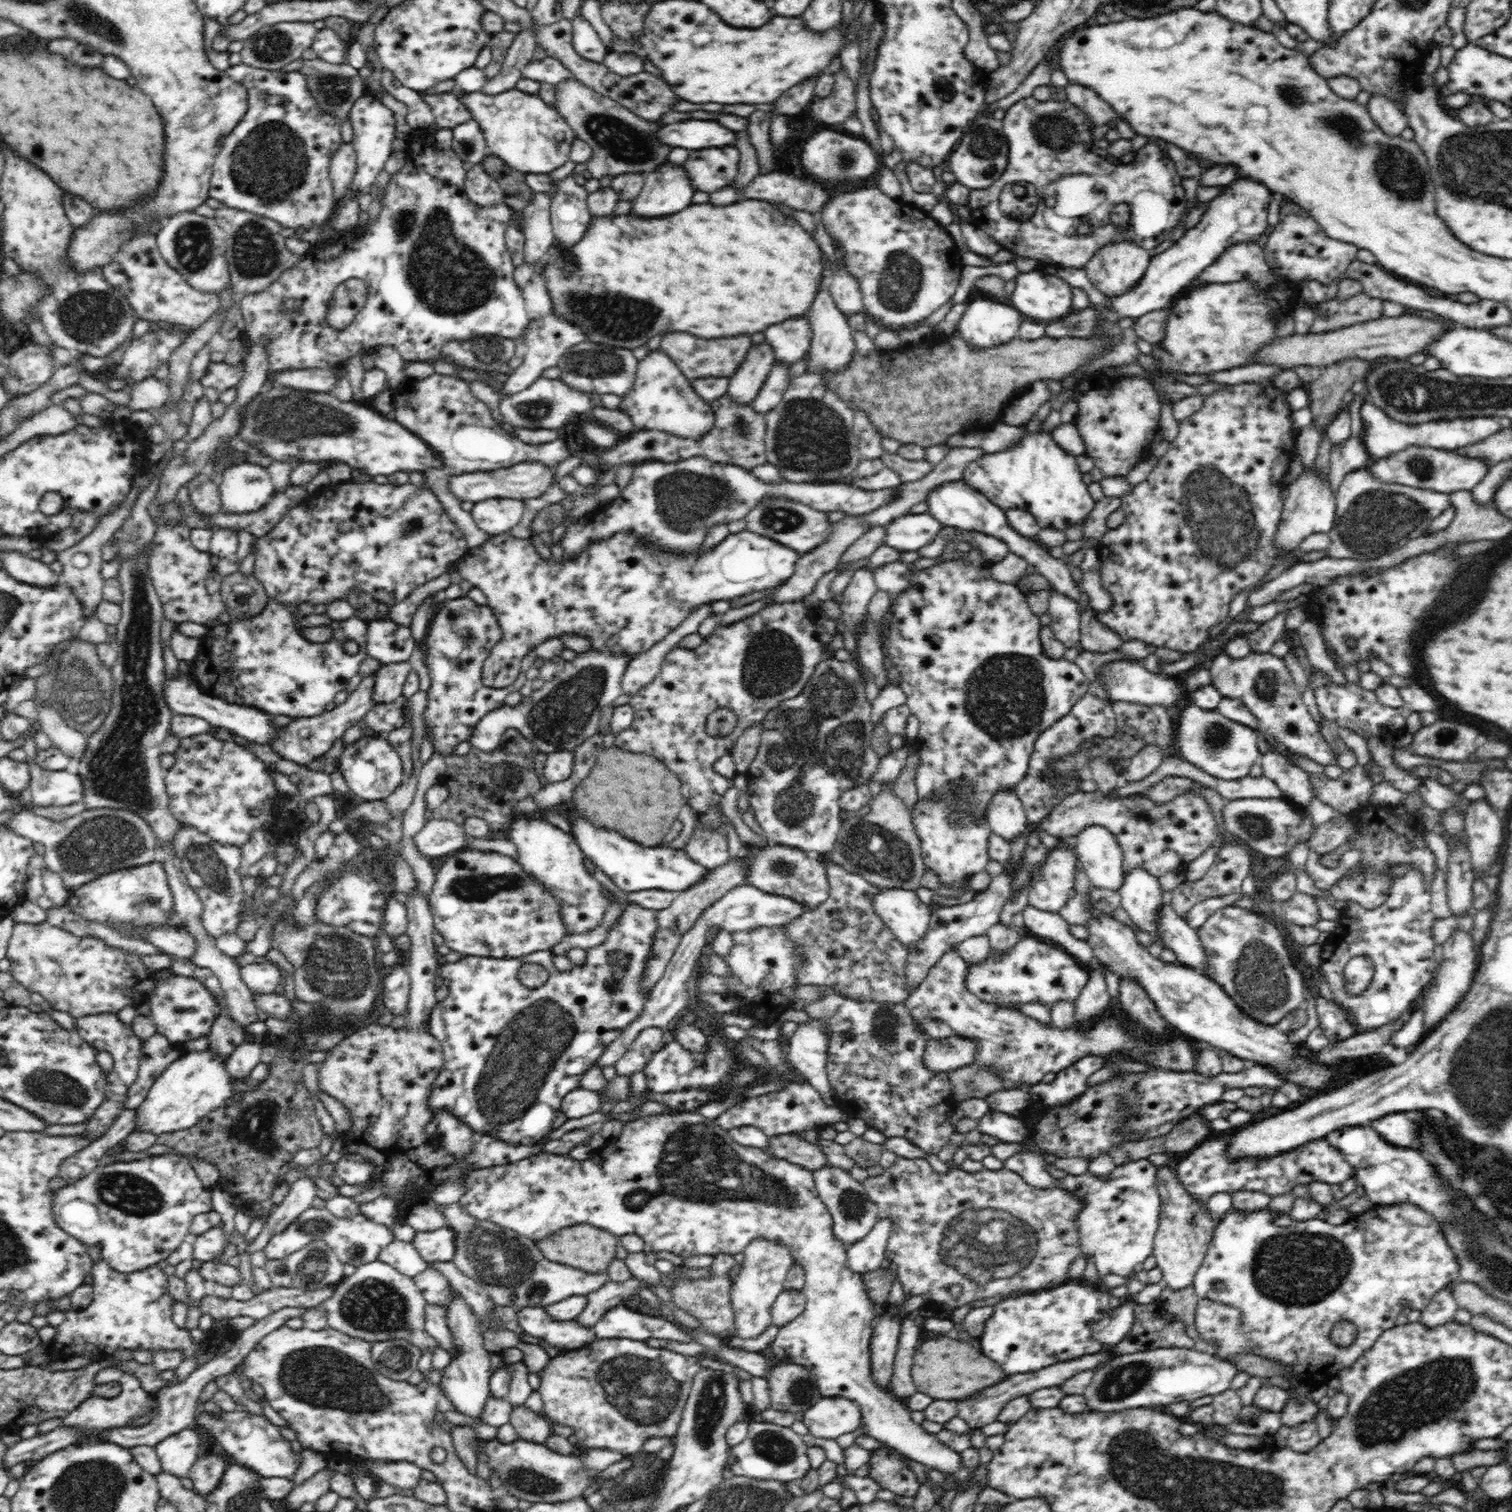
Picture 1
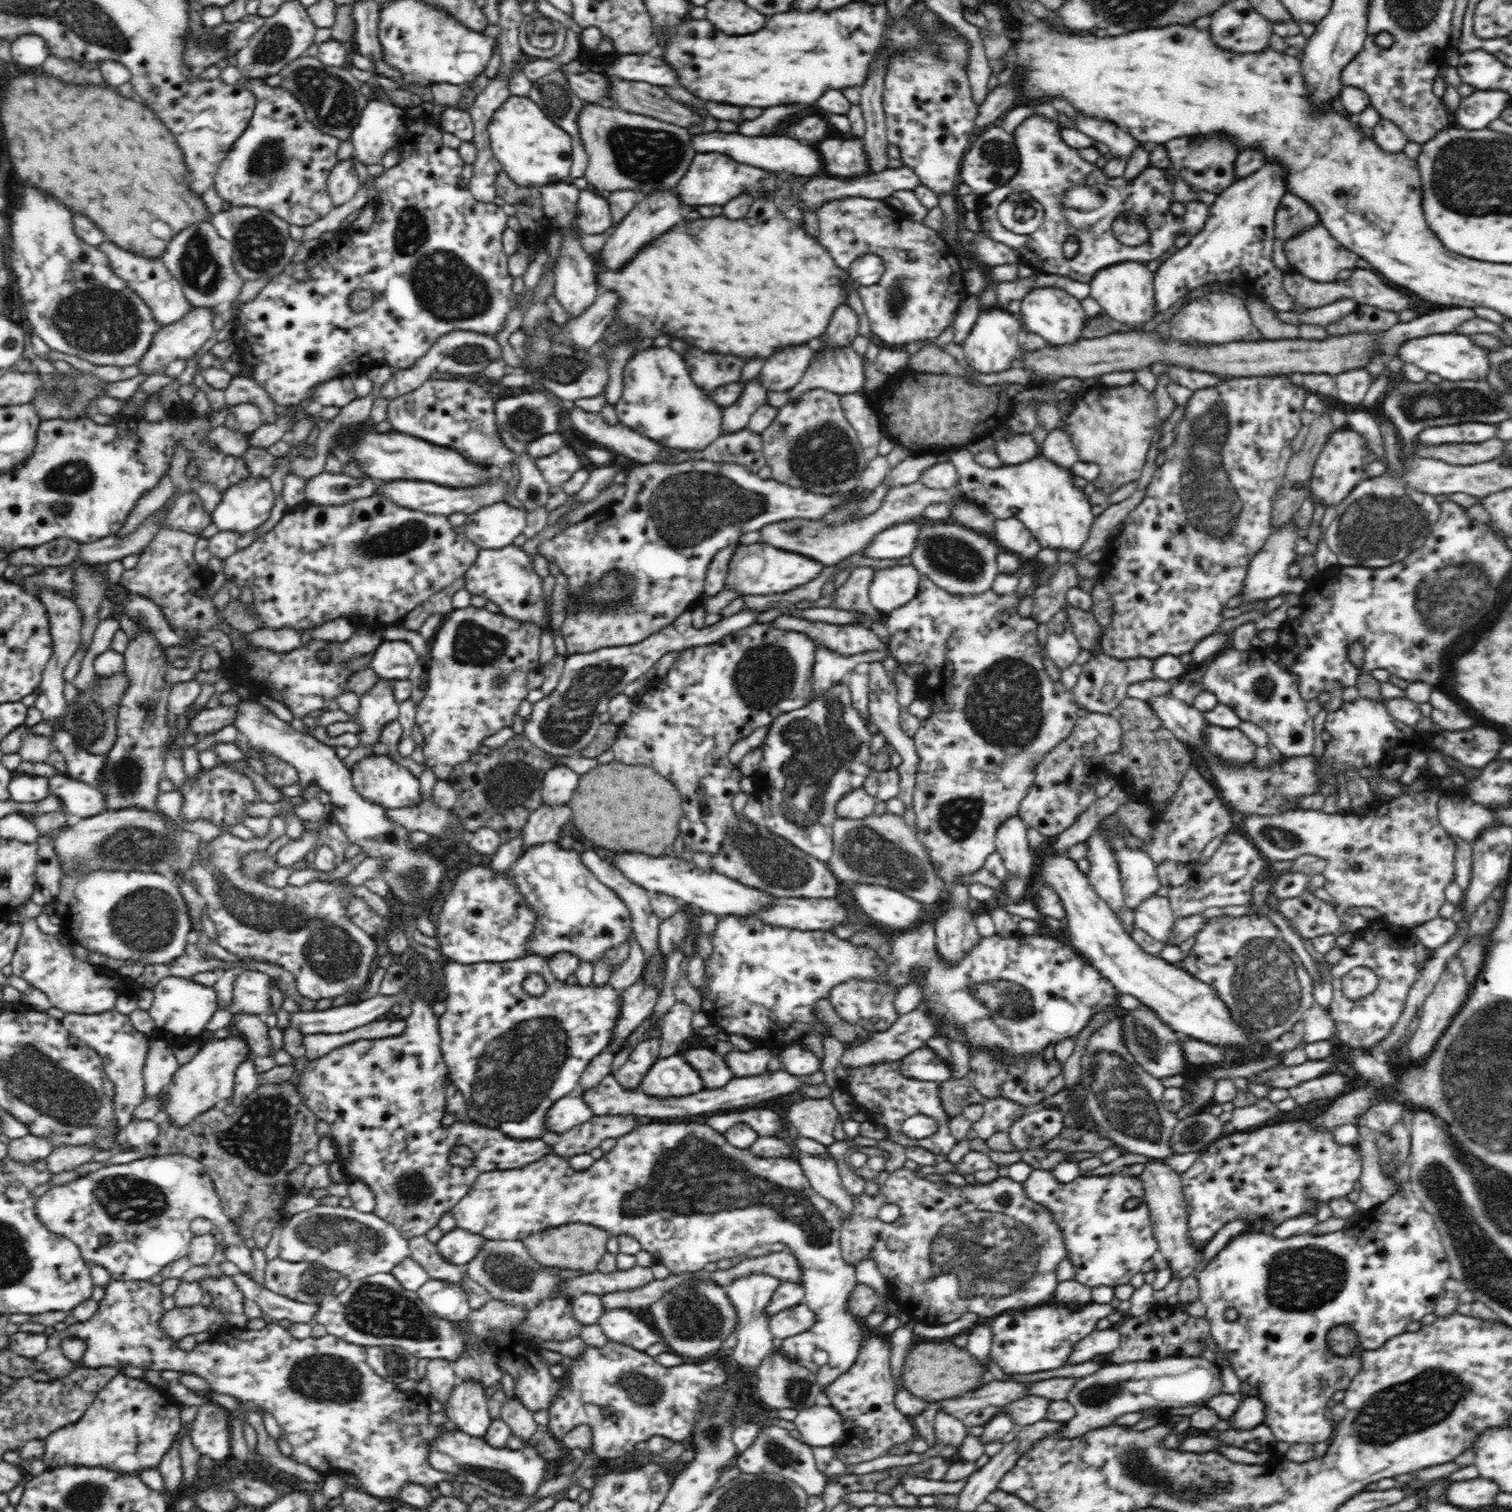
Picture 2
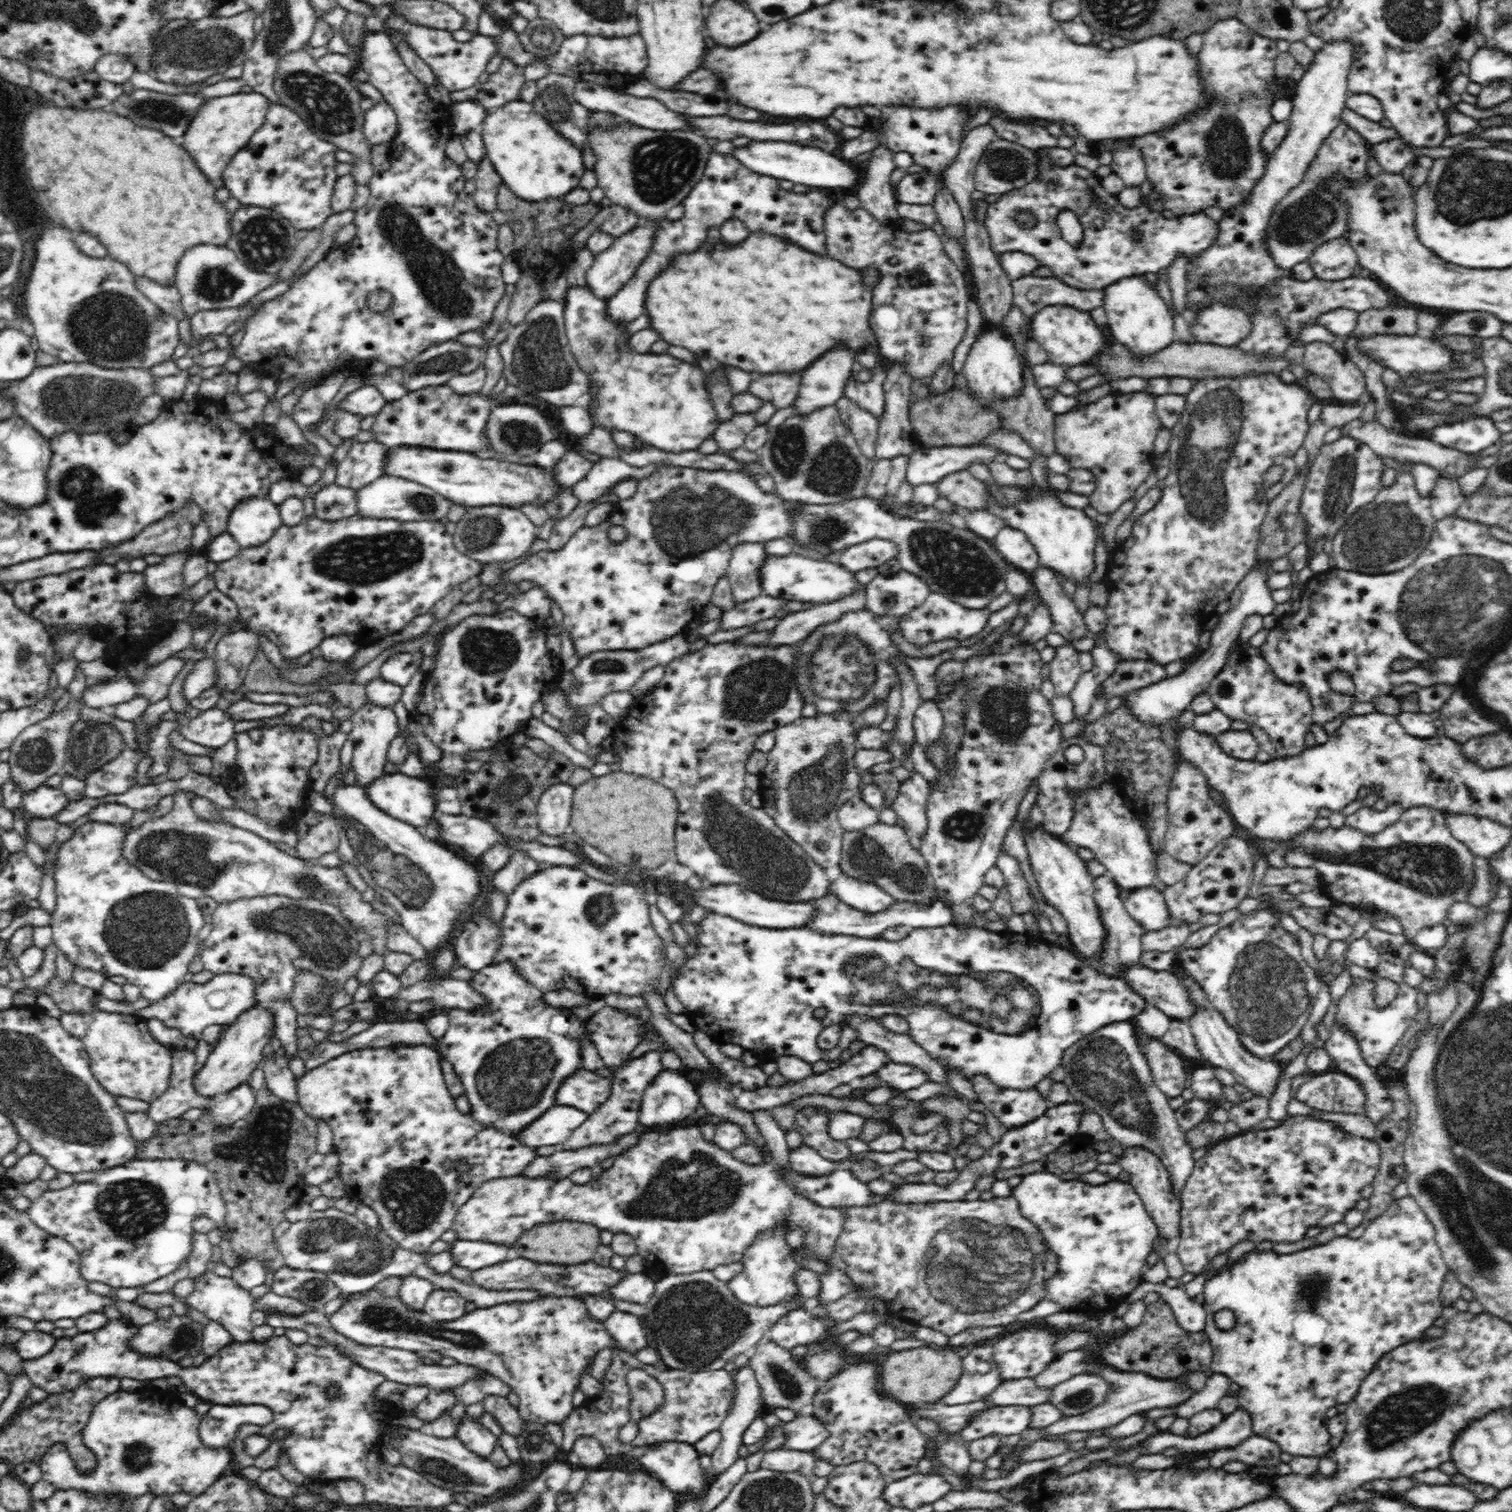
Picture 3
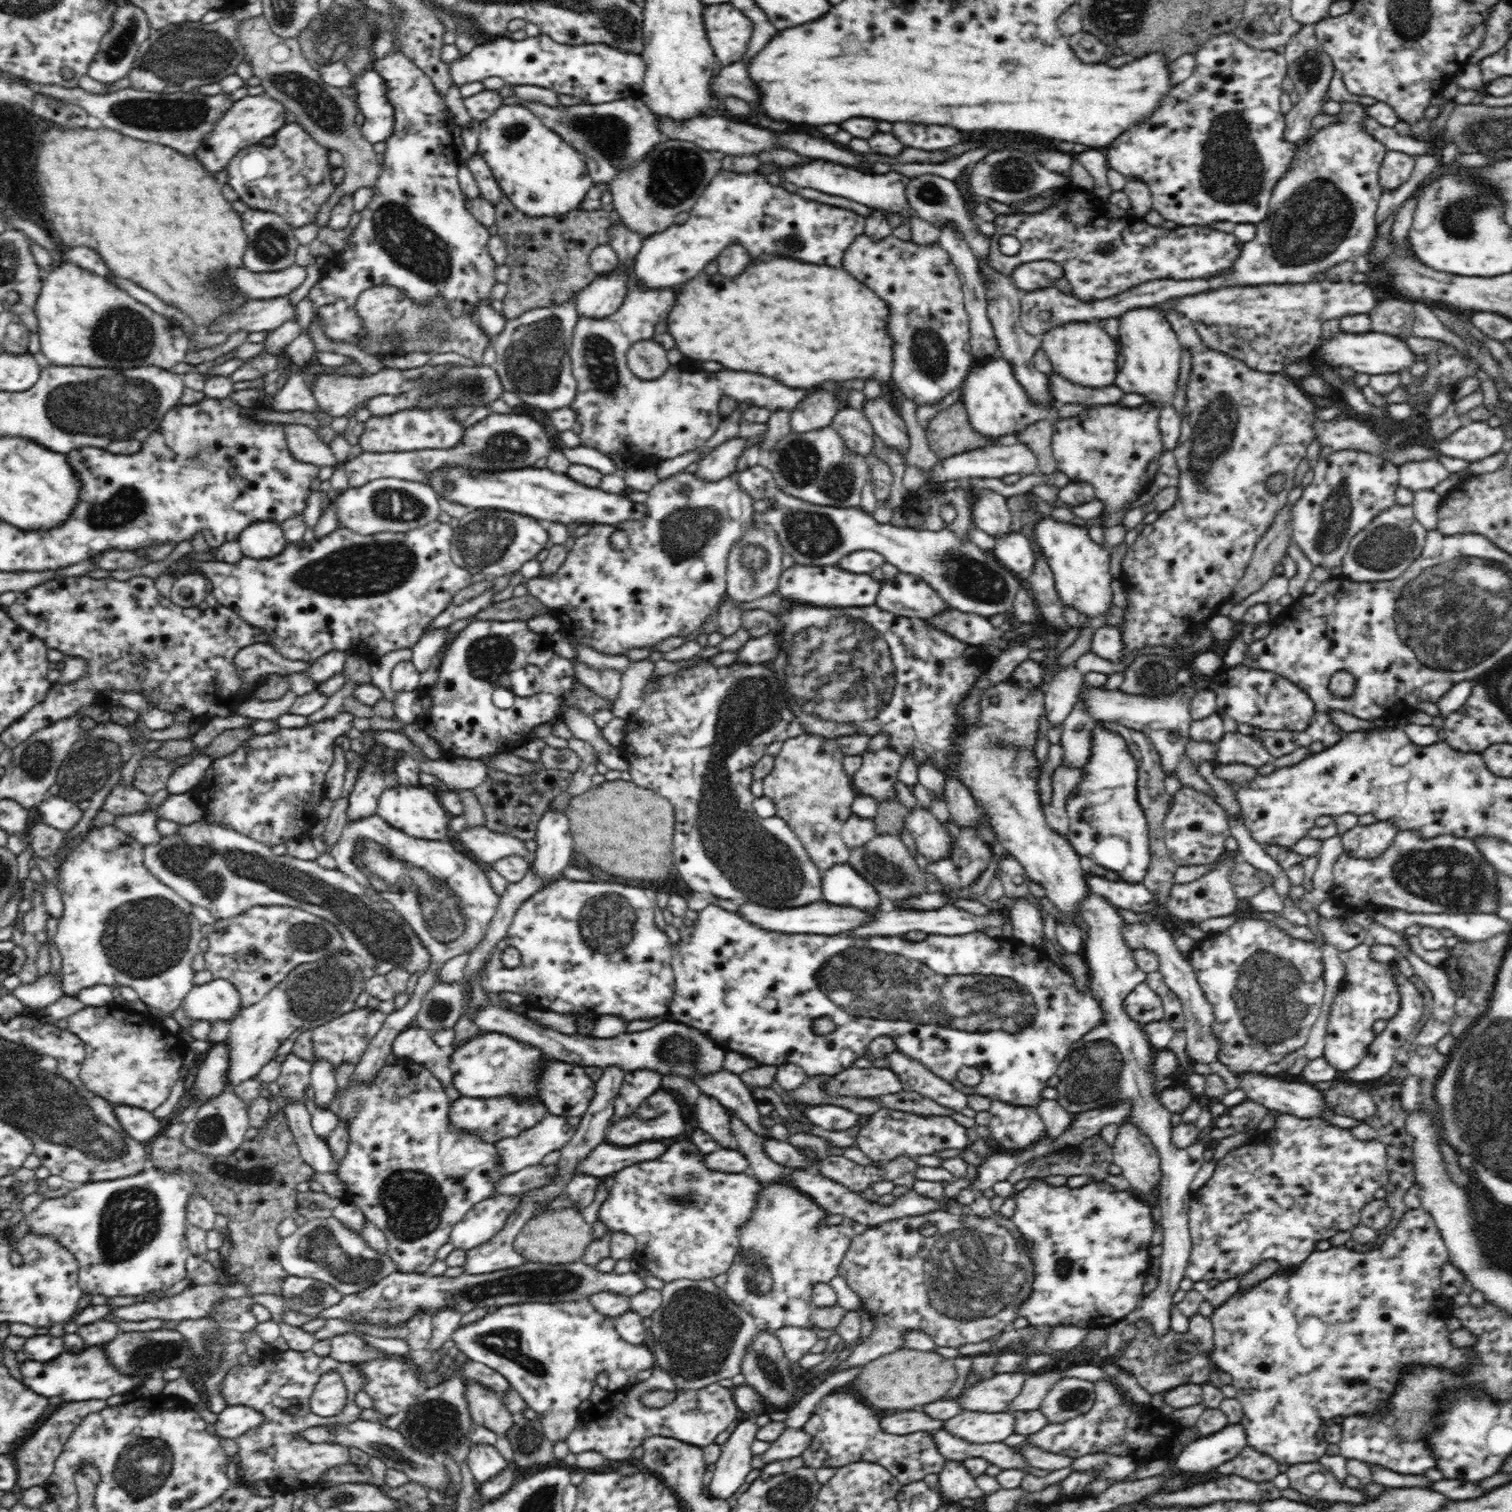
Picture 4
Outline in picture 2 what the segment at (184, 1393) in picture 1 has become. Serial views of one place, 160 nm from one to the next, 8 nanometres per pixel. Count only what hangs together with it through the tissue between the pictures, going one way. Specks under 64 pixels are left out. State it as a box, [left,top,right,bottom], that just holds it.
[315,1273,467,1363]

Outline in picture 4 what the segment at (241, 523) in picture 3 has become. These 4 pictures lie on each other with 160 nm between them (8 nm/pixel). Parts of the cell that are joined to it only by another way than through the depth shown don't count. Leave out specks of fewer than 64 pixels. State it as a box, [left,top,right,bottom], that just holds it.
[237,520,287,560]

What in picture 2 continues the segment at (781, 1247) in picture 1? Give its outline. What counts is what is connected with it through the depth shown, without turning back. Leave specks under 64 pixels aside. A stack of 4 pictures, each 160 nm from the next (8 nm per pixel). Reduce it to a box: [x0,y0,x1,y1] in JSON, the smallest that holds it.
[725,1272,782,1375]

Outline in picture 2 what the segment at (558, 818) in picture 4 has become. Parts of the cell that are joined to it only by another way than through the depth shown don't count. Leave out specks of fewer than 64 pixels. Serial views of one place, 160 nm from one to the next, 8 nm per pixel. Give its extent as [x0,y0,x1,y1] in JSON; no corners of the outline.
[540,765,580,806]

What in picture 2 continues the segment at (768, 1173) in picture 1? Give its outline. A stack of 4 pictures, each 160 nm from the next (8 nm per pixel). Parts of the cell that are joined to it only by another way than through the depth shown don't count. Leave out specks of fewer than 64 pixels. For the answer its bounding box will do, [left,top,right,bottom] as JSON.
[451,1120,866,1390]

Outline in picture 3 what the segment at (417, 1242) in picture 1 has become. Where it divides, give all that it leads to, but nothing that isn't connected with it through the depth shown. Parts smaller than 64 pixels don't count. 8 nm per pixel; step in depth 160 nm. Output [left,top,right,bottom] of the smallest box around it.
[450,1238,510,1271]

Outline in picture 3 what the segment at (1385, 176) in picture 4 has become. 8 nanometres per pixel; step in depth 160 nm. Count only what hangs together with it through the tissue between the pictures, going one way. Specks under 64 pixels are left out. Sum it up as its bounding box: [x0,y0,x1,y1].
[1373,138,1414,174]

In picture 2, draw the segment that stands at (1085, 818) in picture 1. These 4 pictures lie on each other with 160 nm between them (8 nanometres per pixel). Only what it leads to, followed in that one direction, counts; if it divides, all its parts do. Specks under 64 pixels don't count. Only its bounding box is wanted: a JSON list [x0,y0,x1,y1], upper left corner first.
[1099,765,1235,866]

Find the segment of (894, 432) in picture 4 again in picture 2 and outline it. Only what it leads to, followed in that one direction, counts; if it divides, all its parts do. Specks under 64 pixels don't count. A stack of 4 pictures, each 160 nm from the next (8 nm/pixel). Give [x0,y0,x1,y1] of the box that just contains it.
[788,346,867,403]

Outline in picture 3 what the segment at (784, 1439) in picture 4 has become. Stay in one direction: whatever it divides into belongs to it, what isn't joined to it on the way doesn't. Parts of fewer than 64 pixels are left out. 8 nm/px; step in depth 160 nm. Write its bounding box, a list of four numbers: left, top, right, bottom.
[783,1415,830,1452]

